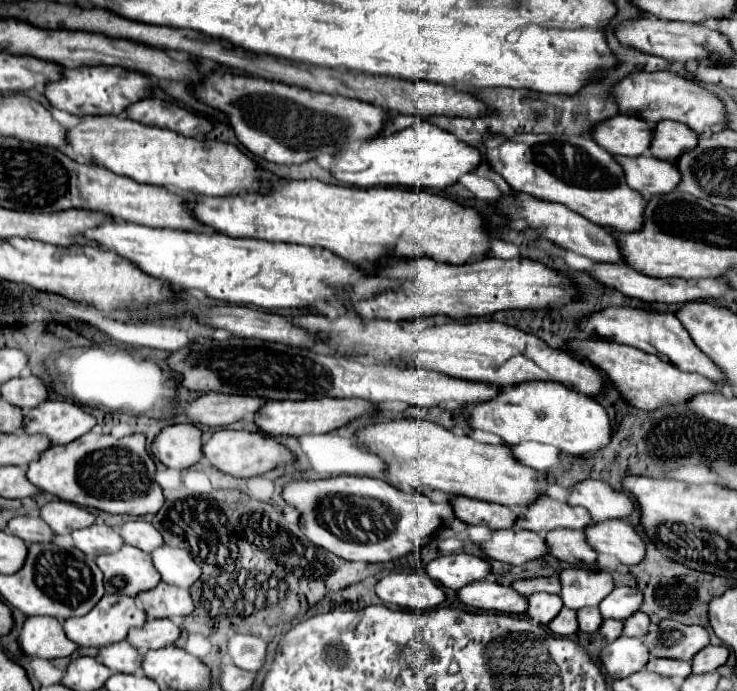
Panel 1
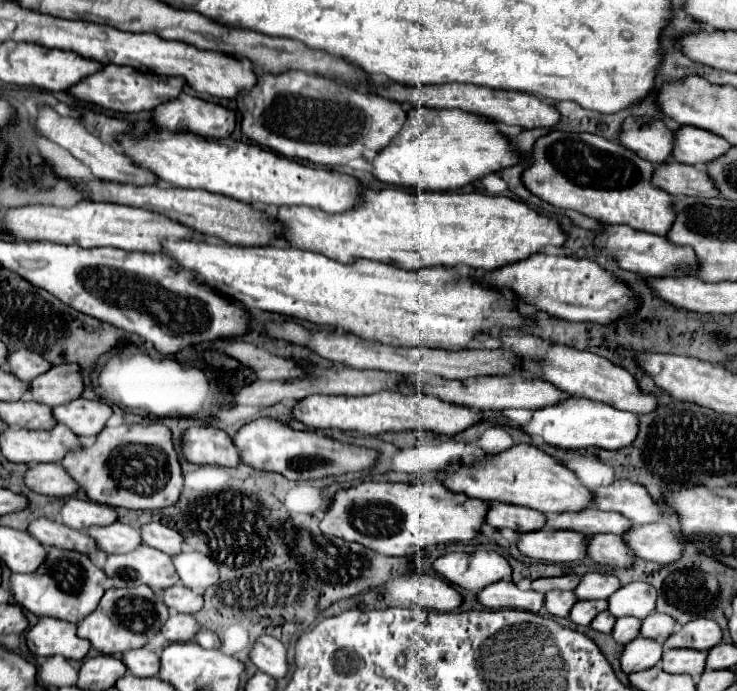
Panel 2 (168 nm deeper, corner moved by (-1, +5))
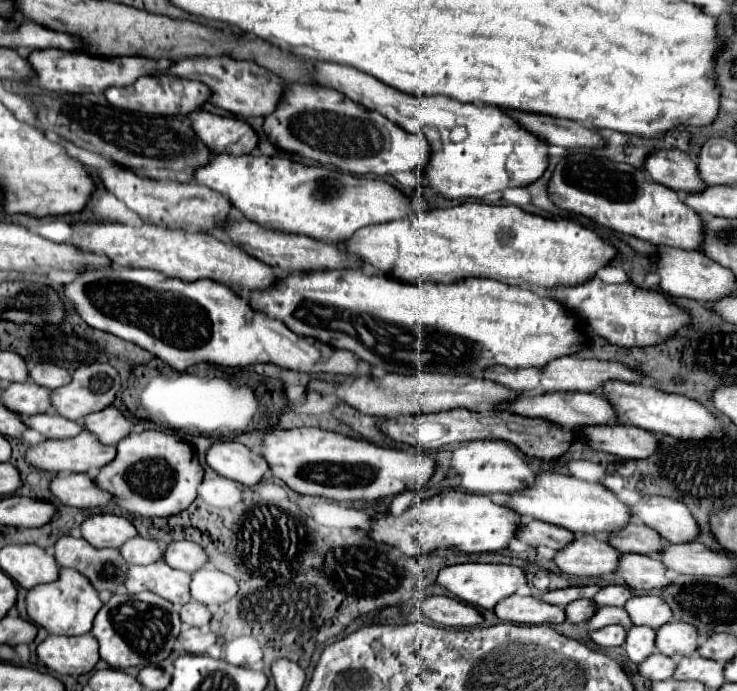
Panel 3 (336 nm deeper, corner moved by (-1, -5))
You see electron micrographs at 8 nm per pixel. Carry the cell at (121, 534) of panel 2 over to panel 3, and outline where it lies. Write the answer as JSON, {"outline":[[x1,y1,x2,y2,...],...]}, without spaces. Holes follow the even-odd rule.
{"outline":[[141,536,127,540,119,550,121,550,123,558,129,564,149,564,149,562,157,562,157,560,163,558,163,552,165,552,155,540,141,538]]}

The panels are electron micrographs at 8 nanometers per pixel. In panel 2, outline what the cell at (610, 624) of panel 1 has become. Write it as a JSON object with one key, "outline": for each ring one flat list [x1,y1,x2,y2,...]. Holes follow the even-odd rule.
{"outline":[[621,616,621,618,617,618,611,636,613,636,619,644,627,644,629,640,633,640,633,638,639,636,639,626,641,626,641,620,639,620,639,618]]}

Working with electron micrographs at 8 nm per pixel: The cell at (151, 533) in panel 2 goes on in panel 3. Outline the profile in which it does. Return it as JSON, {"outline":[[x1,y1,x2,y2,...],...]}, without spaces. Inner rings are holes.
{"outline":[[173,542,167,546,165,550,165,558,163,558,171,568,177,570,185,570,189,574,193,574,193,570,201,570,203,566,207,566,207,554,205,550,195,544,195,542]]}

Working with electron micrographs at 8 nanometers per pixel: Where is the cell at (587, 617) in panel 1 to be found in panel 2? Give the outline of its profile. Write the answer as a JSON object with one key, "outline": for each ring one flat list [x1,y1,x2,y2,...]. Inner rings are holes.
{"outline":[[599,612,593,622,591,622,591,628,597,630,597,632,611,632,613,630,613,624,615,624,615,616,611,612]]}

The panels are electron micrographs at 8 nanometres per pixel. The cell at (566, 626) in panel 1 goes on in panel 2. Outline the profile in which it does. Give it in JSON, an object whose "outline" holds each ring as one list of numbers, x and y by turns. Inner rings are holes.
{"outline":[[587,600,587,602,577,602,571,612,569,612,569,620,577,626,589,626,589,622,599,614,607,610,607,602,605,600]]}

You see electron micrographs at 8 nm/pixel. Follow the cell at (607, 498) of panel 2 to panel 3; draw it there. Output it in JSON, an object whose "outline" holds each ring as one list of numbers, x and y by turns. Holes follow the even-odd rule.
{"outline":[[653,496,649,500,641,500,631,506,631,514,635,522,651,526,671,544,695,542,701,534,701,528,689,508,673,498]]}

